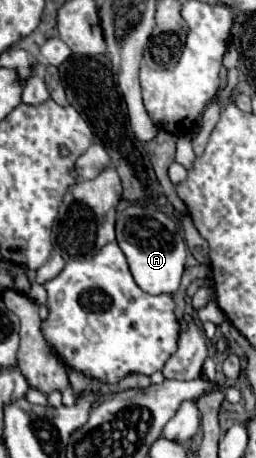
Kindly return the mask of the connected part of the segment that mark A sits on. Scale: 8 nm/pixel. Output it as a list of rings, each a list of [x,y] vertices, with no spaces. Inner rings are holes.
[[[127,203],[125,209],[117,213],[117,245],[121,247],[135,283],[149,295],[175,293],[181,283],[187,245],[177,231],[171,217],[157,211],[151,203]]]

